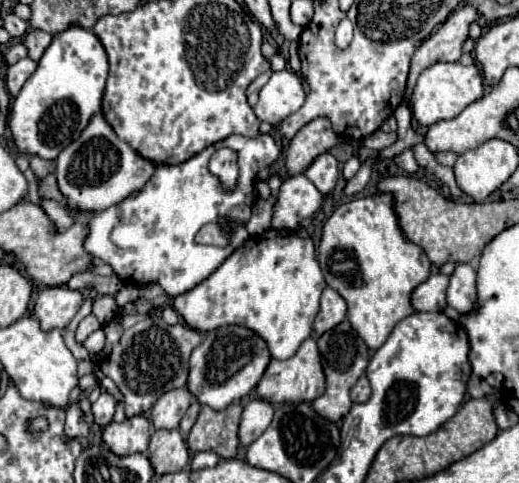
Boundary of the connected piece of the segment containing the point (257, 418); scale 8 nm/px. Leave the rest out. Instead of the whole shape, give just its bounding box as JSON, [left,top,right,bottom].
[238,399,274,447]

